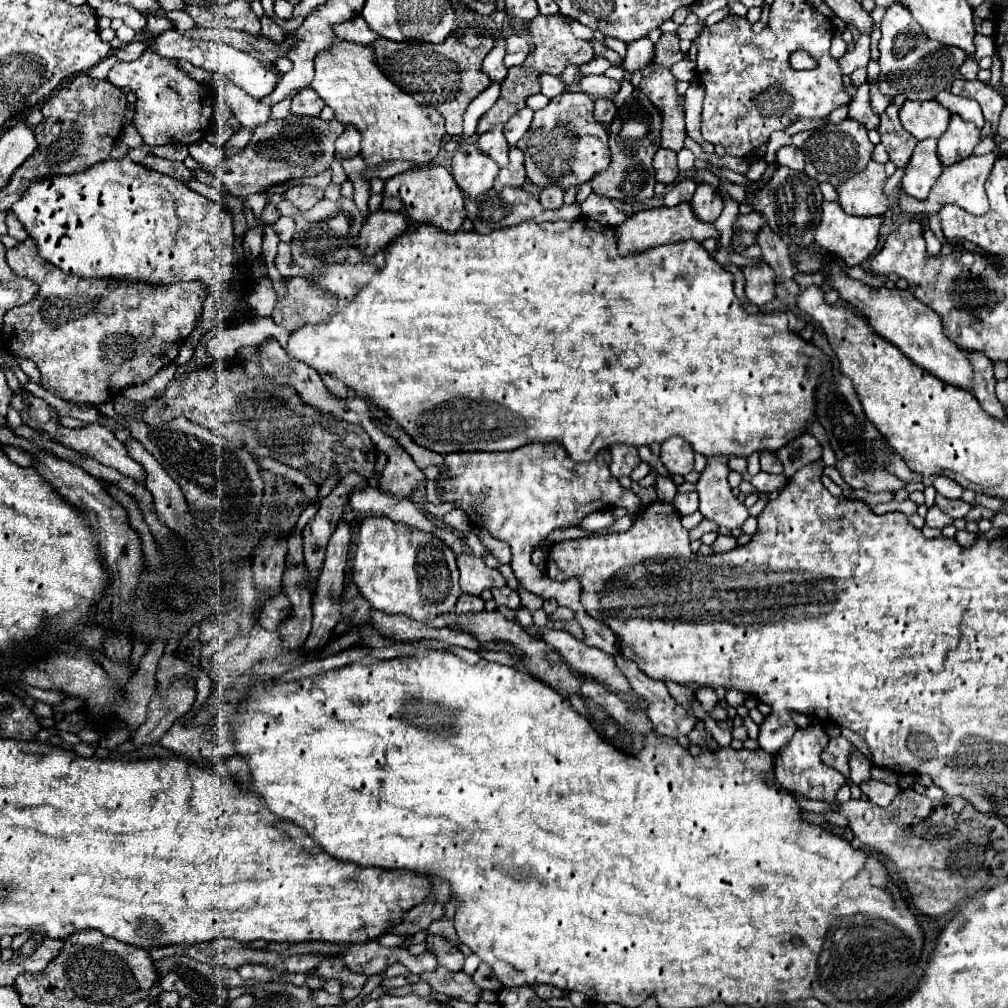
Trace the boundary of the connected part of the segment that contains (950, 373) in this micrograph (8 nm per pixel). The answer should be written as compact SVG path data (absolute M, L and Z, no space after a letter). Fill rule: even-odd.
M833 268L829 272L829 280L835 290L839 290L839 296L863 310L869 324L875 328L877 334L887 338L891 344L895 344L907 358L911 358L917 366L925 368L939 380L963 388L973 390L973 366L967 358L967 354L949 340L941 328L941 318L937 312L933 312L929 306L921 304L917 298L913 298L911 292L903 292L899 288L871 288L867 284L861 284L857 280L851 280L843 270Z

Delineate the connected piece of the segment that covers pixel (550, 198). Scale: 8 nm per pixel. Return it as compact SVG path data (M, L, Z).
M547 186L539 194L539 202L547 210L557 210L563 206L563 190L559 186Z

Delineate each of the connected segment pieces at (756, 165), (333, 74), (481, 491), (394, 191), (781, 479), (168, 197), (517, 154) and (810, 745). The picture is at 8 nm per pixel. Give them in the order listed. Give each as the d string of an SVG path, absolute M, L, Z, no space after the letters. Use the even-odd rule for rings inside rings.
M761 158L758 161L750 164L749 170L745 176L751 181L756 182L764 174L767 166L768 163L763 158Z
M335 38L325 50L317 52L315 56L315 78L311 82L311 88L323 98L327 106L333 108L337 120L355 126L365 136L365 140L361 140L361 154L365 156L369 168L377 166L383 160L413 160L417 166L423 166L437 156L441 148L441 138L445 136L445 122L441 114L435 108L421 106L409 94L403 94L401 88L397 88L381 72L381 68L377 68L377 62L373 60L373 48Z
M525 444L511 452L455 452L445 456L445 468L451 474L451 480L439 482L443 486L441 500L455 502L457 508L465 510L471 524L477 528L487 528L493 538L505 540L511 546L511 568L519 584L541 596L555 598L561 606L571 608L581 625L585 644L597 646L608 654L619 652L618 638L601 621L591 618L579 604L581 582L569 578L565 582L553 582L545 572L531 564L531 550L539 548L541 542L557 528L577 526L585 516L593 512L605 512L611 508L625 508L629 516L641 510L641 500L633 490L623 490L619 480L609 472L609 450L601 450L597 460L585 464L573 464L561 448L555 452L555 444ZM551 458L557 458L565 468L565 474L549 474L543 470L543 464ZM565 460L565 464L563 464ZM590 630L595 630L595 633Z
M423 166L413 168L407 172L401 172L385 182L385 194L397 196L405 204L405 212L411 220L419 224L433 224L443 228L445 232L455 232L461 228L461 222L465 220L465 208L463 208L463 194L457 186L453 174L443 166Z
M759 472L751 478L751 484L755 486L757 492L763 492L763 494L769 494L773 490L783 490L785 484L787 484L787 478L783 474L779 476L773 476L773 474L767 474L767 472Z
M121 158L121 160L105 160L101 164L95 164L93 168L87 168L85 172L75 172L73 176L53 176L53 180L37 180L37 184L29 184L29 188L25 190L25 196L19 198L19 202L15 202L11 206L13 214L17 216L17 220L23 224L25 232L29 234L29 238L35 240L39 254L49 260L51 264L59 266L61 270L81 276L81 278L121 278L121 280L151 280L151 282L163 282L163 284L171 284L171 282L183 282L183 280L201 280L209 286L211 292L217 294L219 302L219 322L221 326L231 326L233 322L237 322L243 312L247 310L247 302L243 296L237 294L229 294L229 286L233 280L233 272L235 272L235 264L237 264L237 256L233 252L233 220L231 214L224 210L221 203L213 202L193 190L189 190L181 180L175 180L171 176L153 172L149 168L145 168L143 164L133 162L131 158Z
M517 146L509 148L509 164L499 170L495 178L495 188L503 186L523 186L525 184L525 168L523 168L523 152Z
M817 720L811 722L811 728L797 730L797 734L791 738L791 742L775 754L775 778L777 778L777 782L789 792L803 792L805 798L811 798L811 800L825 800L825 802L835 800L835 792L841 786L841 782L845 784L845 778L835 768L825 766L821 762L819 754L821 754L823 746L827 746L827 742L829 742L829 736L821 730Z

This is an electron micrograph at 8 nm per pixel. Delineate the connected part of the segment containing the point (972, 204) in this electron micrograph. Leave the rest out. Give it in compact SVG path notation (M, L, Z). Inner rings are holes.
M994 152L983 155L975 154L975 156L969 156L969 158L953 164L953 166L949 166L947 172L941 174L941 178L937 182L937 192L931 192L931 198L927 198L925 202L919 202L919 200L913 200L907 194L901 194L901 198L899 198L901 210L909 212L913 216L919 216L919 214L927 216L931 212L937 212L941 208L941 204L951 202L951 204L957 204L957 206L965 206L965 210L971 212L971 214L985 214L989 210L989 202L987 202L983 184L985 184L997 157L998 155Z

